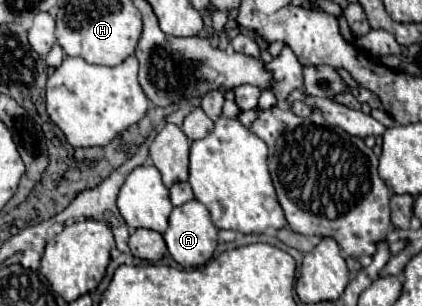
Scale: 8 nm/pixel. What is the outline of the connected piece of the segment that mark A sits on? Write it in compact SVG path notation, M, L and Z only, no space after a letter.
M190 200L172 210L168 230L164 232L164 240L168 244L168 252L180 266L198 268L204 266L214 256L214 250L218 246L218 228L212 224L206 206L198 200Z

